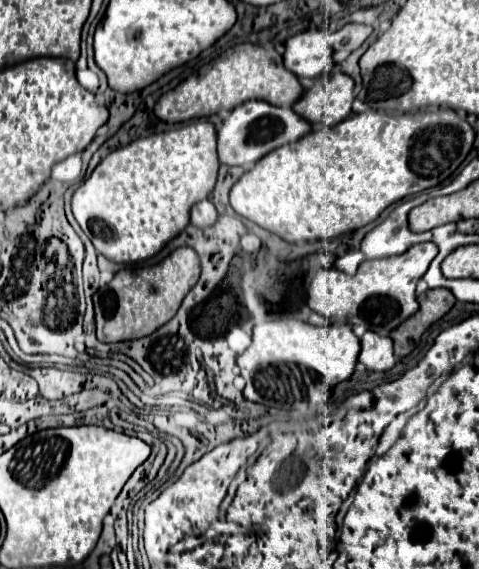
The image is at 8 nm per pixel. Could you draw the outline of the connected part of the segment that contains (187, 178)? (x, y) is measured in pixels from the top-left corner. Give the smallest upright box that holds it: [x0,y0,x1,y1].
[72,119,216,263]

